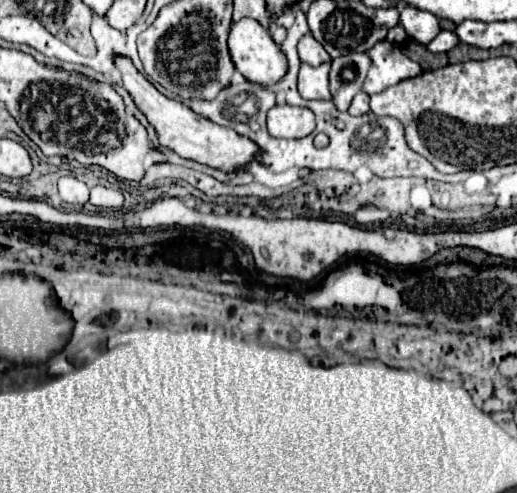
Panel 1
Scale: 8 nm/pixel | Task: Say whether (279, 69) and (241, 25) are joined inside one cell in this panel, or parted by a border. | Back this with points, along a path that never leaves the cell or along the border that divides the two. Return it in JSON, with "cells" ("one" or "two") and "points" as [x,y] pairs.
{"cells":"one","points":[[275,64]]}

